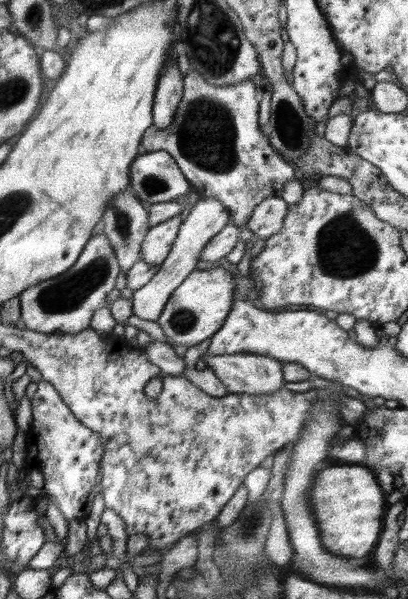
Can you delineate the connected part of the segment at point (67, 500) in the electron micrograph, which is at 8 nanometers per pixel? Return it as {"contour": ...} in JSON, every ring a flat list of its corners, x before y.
{"contour":[[49,381,38,382,38,390,30,401,33,422,26,433,28,456,23,470,30,475,34,487,53,499,67,521,86,519,96,497,94,486,101,471,103,441,74,417]]}

